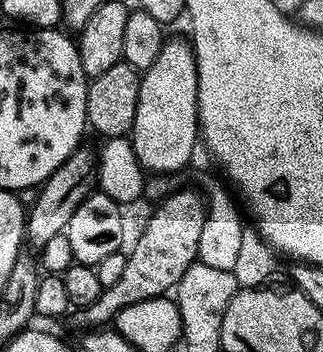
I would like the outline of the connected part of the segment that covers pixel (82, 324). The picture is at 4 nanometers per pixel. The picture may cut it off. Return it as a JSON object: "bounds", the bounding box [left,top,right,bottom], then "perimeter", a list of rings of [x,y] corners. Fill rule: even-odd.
{"bounds":[64,189,205,332],"perimeter":[[[177,189],[160,200],[148,221],[143,223],[138,240],[127,253],[120,280],[105,289],[90,306],[69,311],[64,318],[65,323],[79,332],[101,329],[113,323],[117,314],[126,306],[163,296],[175,289],[182,274],[197,261],[205,214],[205,203],[201,195],[184,189]]]}

